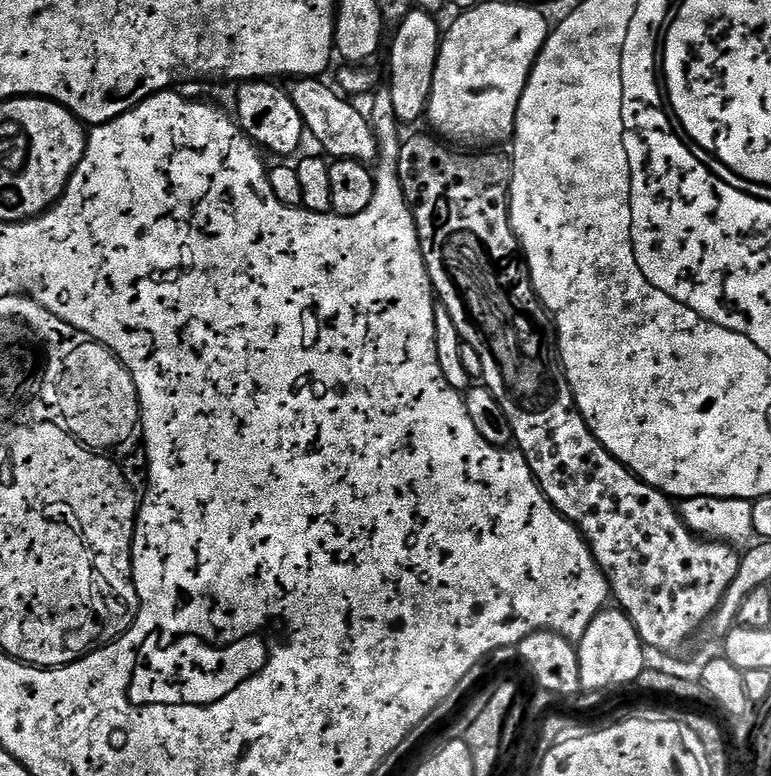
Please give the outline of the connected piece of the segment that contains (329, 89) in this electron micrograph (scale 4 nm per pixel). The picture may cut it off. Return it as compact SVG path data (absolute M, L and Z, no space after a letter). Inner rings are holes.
M296 78L286 88L298 114L302 114L307 135L311 139L313 136L332 160L357 160L360 164L371 165L380 154L371 119L365 113L363 116L352 105L355 103L341 95L331 83L328 85L323 84L324 82L320 78Z

